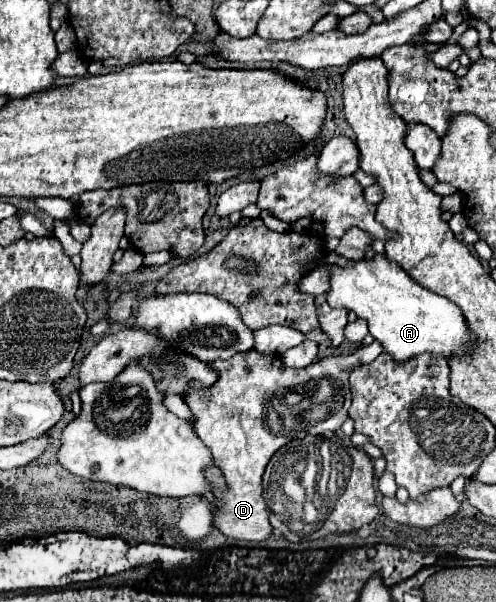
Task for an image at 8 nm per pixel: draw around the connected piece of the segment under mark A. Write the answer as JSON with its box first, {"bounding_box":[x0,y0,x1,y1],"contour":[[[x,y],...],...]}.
{"bounding_box":[328,254,478,362],"contour":[[[378,254],[374,260],[360,260],[354,268],[336,266],[332,272],[332,288],[328,290],[328,304],[334,308],[346,308],[368,320],[370,334],[384,346],[396,362],[406,362],[420,354],[450,358],[466,358],[476,350],[478,338],[466,326],[462,310],[422,286],[418,286],[398,264]]]}

